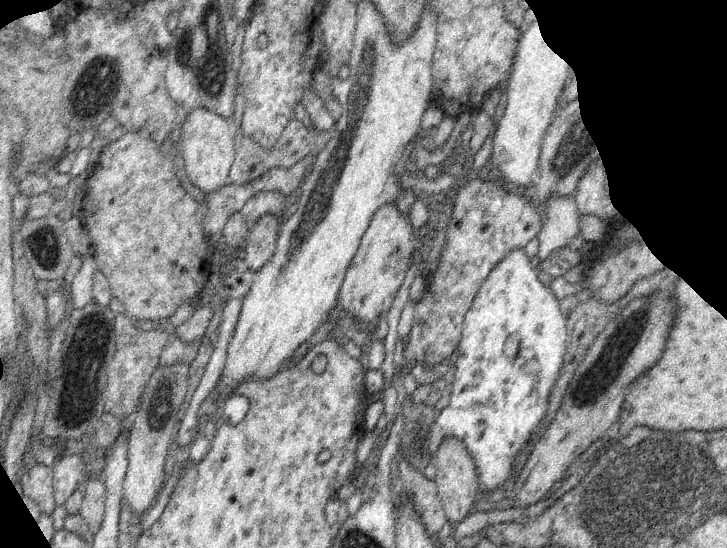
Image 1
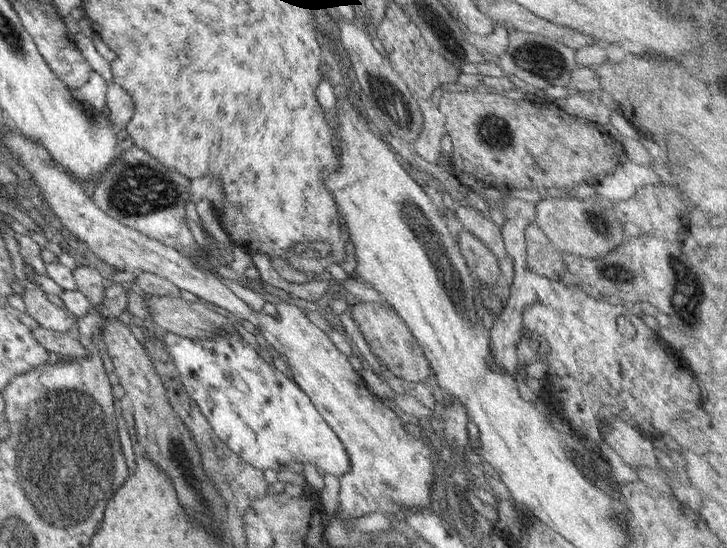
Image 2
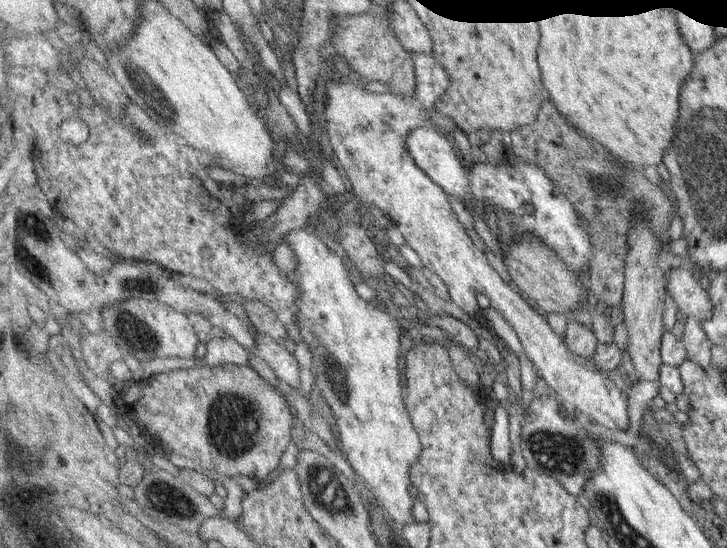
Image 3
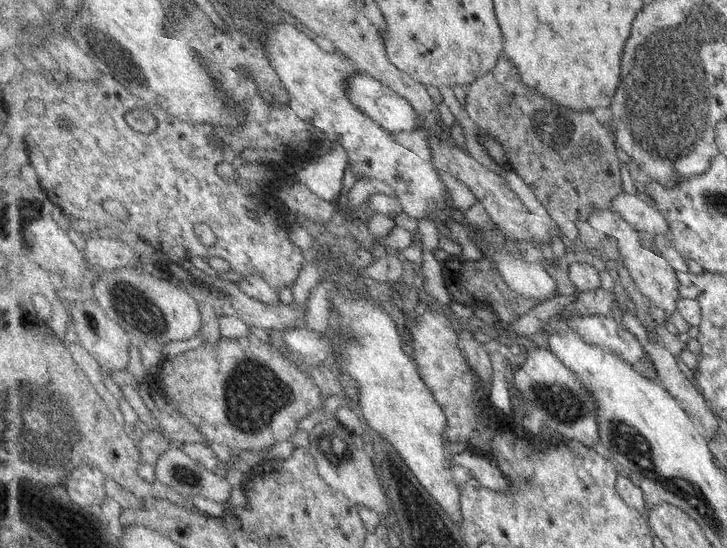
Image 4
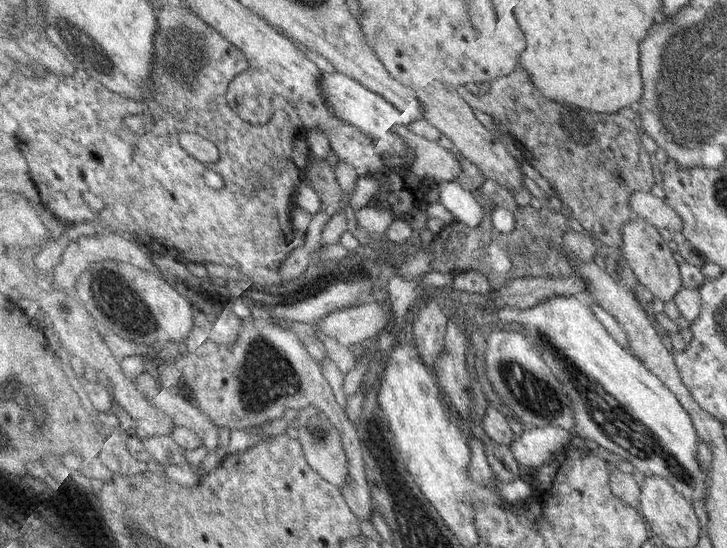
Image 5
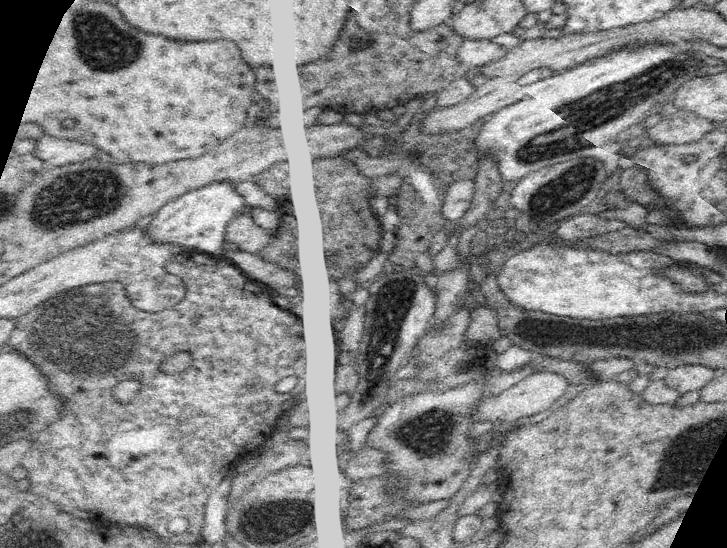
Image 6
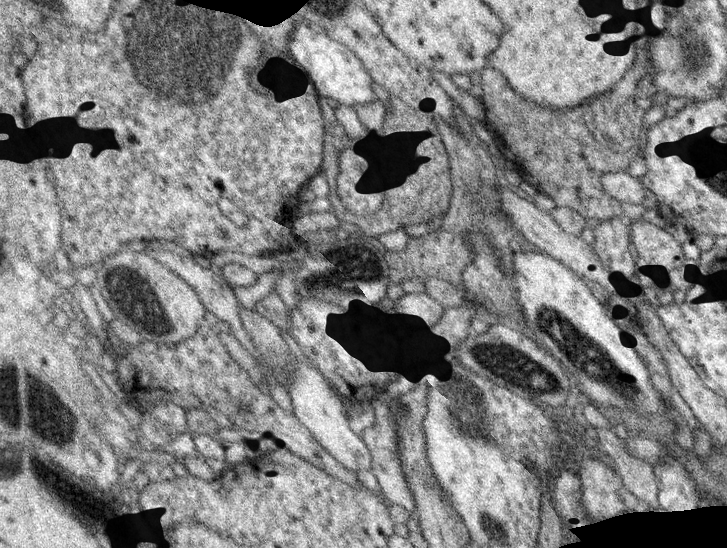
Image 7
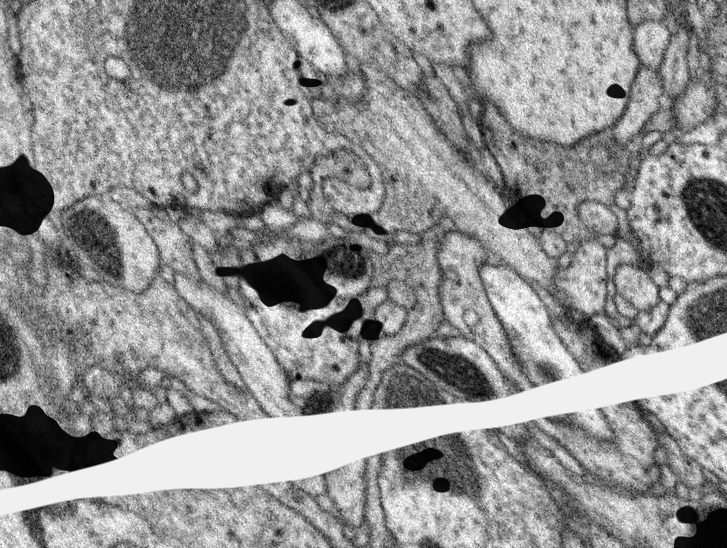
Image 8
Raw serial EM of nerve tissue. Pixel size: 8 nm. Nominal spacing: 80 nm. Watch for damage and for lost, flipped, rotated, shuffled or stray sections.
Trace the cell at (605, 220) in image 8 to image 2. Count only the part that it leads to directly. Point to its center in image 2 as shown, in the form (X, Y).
(69, 348)

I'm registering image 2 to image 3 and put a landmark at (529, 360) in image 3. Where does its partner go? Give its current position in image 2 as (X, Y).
(207, 269)

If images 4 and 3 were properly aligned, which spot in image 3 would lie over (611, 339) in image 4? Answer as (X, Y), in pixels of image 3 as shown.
(597, 400)

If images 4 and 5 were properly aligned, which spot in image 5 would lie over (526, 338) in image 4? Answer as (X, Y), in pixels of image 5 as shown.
(510, 308)

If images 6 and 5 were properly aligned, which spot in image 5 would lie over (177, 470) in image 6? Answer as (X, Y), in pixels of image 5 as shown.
(112, 190)

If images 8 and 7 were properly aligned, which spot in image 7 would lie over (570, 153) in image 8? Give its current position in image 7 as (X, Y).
(574, 126)

